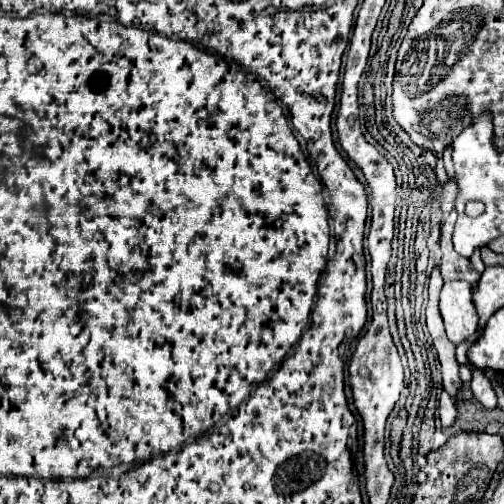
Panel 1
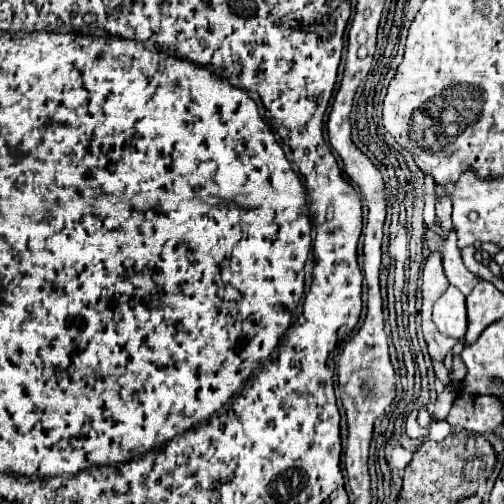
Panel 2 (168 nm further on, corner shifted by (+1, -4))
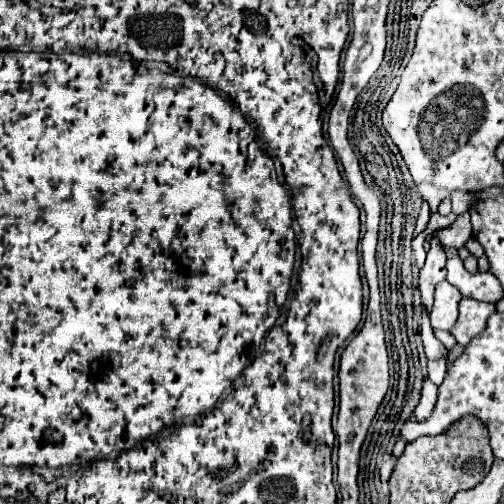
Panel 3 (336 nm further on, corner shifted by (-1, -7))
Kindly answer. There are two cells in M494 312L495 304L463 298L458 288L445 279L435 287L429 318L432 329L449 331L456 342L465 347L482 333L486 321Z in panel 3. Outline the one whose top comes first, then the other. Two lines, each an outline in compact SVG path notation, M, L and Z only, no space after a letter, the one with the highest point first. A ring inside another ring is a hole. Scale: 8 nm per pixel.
M446 279L435 287L433 305L429 311L432 329L438 328L449 331L454 327L459 316L460 300L462 300L460 291Z
M462 297L458 311L458 319L449 333L458 344L465 347L486 328L486 321L489 320L489 316L496 312L496 305Z

